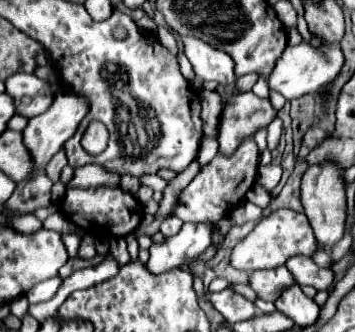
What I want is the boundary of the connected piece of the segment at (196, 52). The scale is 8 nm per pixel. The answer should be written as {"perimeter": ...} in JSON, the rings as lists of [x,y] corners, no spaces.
{"perimeter":[[[181,37],[181,41],[185,47],[185,55],[199,79],[217,81],[221,85],[235,83],[237,77],[233,73],[233,59],[225,51],[215,49],[195,37]]]}

